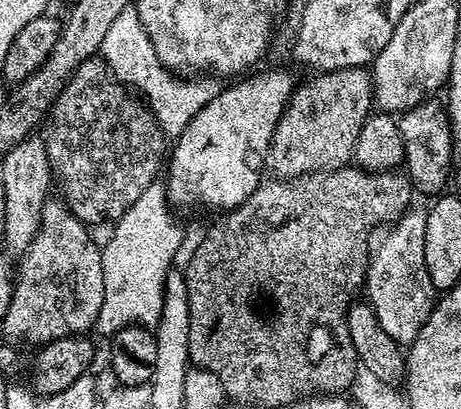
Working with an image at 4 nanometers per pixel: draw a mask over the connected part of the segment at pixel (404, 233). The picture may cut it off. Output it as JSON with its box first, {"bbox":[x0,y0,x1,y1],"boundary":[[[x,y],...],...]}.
{"bbox":[364,210,436,346],"boundary":[[[407,210],[399,220],[383,231],[386,233],[382,241],[370,252],[364,285],[368,303],[374,308],[380,326],[401,346],[409,346],[417,338],[436,303],[436,289],[424,266],[426,214],[422,210],[414,211]]]}

